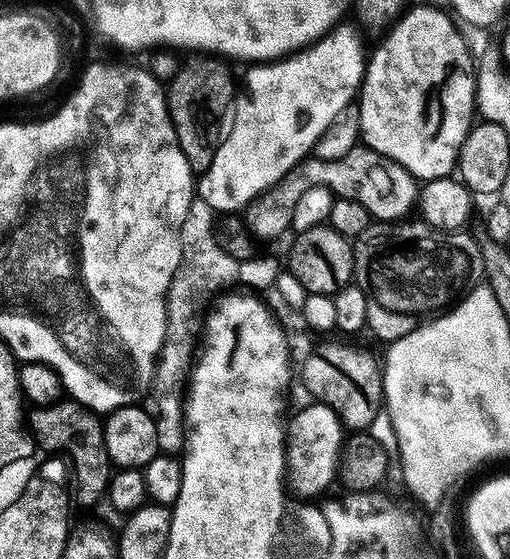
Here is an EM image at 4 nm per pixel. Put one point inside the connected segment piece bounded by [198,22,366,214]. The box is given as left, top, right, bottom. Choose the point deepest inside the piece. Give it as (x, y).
(287, 103)

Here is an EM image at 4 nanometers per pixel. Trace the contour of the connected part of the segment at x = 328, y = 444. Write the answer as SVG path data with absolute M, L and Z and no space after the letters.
M313 402L304 410L292 412L286 424L286 480L300 498L323 497L328 487L338 480L341 466L342 445L346 429L338 414L330 406Z

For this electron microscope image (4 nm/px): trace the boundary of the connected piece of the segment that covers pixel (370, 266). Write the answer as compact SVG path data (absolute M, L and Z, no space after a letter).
M373 222L368 225L368 228L361 234L355 237L352 246L352 257L354 258L354 282L366 294L368 299L368 322L367 327L372 328L372 332L378 339L383 342L391 342L402 338L406 334L410 334L417 328L418 325L425 323L429 318L435 318L461 304L467 296L482 282L484 274L484 264L482 256L481 241L475 240L468 233L468 230L457 230L454 232L444 232L441 234L437 229L430 227L429 224L417 222L417 224L408 224L409 222Z

